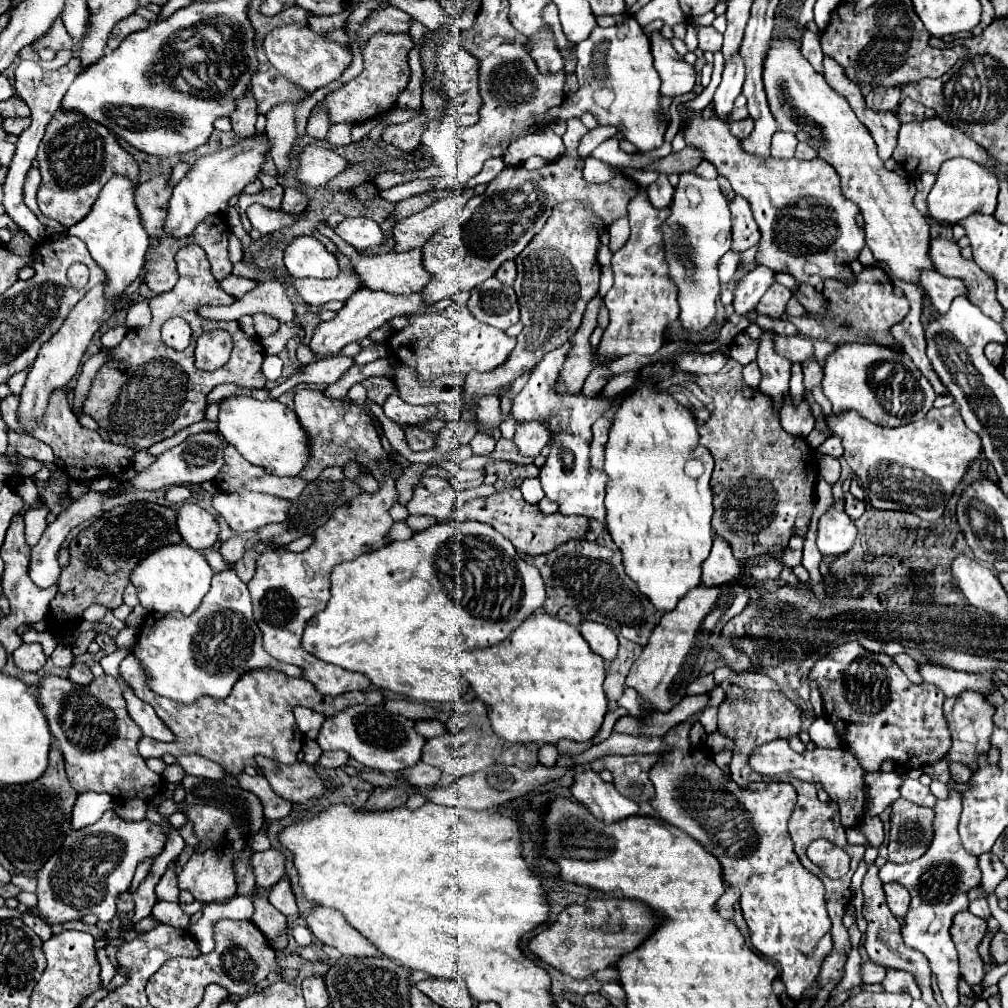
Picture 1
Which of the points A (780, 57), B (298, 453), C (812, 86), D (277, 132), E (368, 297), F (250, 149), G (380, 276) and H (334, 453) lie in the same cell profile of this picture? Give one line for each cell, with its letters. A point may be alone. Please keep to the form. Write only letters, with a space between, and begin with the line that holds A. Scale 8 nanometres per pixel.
A C
B
D
E
F
G
H

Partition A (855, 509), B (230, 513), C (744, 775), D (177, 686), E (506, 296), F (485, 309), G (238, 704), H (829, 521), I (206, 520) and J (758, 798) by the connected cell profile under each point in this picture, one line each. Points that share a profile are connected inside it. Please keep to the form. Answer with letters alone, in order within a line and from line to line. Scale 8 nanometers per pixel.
A
B
C
D
E F
G
H
I
J

